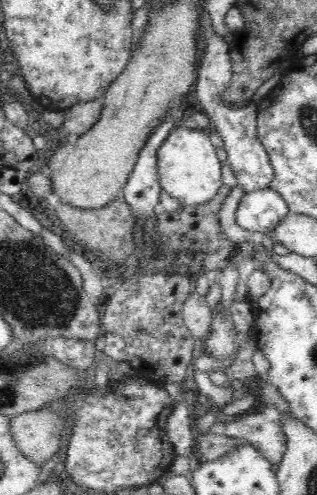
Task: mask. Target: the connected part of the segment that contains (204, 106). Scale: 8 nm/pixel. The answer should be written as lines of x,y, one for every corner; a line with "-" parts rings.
209,25
207,31
201,31
201,37
205,41
205,47
203,47
203,57
198,61
194,83
200,109
215,123
216,131
224,141
224,149
228,154
227,161
244,193
265,189
273,181
274,169
270,164
269,154
261,145
257,135
258,105
233,110
223,101
222,95
232,79
233,62
231,62
230,44
215,32
213,25

